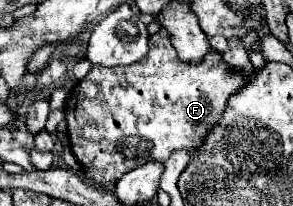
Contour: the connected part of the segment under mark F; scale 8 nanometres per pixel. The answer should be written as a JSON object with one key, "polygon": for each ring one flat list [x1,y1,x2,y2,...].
{"polygon":[[166,29,150,35,148,45,149,52,142,63,126,67,93,65,92,71,70,91,70,97,66,101,64,111,72,111,66,117,72,153,78,163,82,163,86,177,98,185,110,185,114,179,118,179,118,175,124,175,126,171,142,167,148,161,166,161,172,153,182,149,190,155,198,155,208,133,222,121,228,99,238,93,250,79,244,71,234,71,228,67,218,51,206,53,204,59,196,63,178,61]]}

